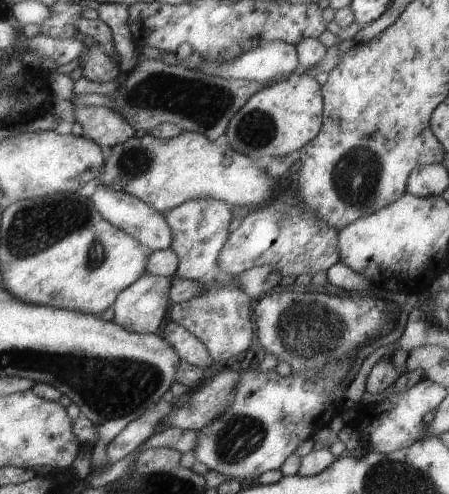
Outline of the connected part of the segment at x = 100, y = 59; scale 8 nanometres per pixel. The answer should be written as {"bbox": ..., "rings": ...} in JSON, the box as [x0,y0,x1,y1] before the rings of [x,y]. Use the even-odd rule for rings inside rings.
{"bbox":[77,42,122,83],"rings":[[[90,42],[89,48],[89,60],[85,62],[85,67],[79,68],[77,75],[84,76],[89,81],[97,81],[97,83],[117,79],[122,73],[120,65],[103,53],[97,43]]]}

